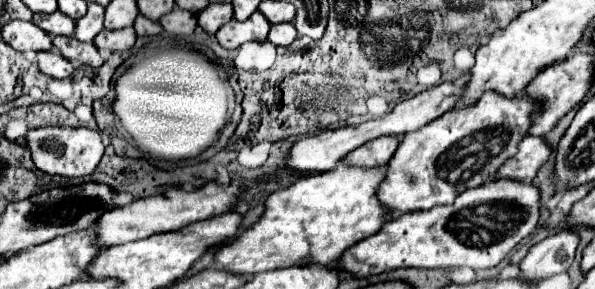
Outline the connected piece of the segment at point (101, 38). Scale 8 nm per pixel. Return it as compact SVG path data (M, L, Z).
M132 26L120 30L102 30L94 38L98 50L110 50L110 52L126 52L134 46L134 42L136 42L136 32Z

